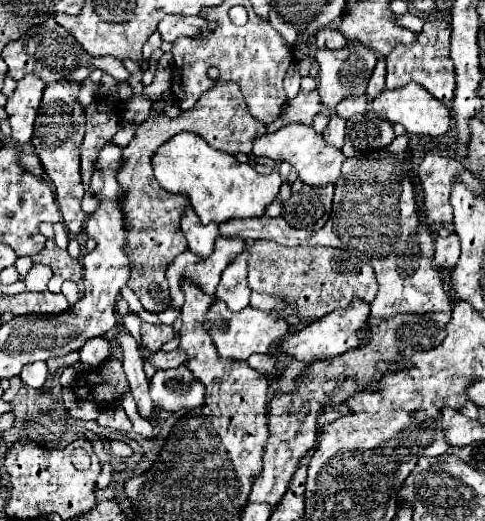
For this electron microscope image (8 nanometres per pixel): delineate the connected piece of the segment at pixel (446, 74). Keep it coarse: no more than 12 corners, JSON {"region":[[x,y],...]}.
{"region":[[427,19],[387,57],[387,89],[415,81],[443,105],[455,95],[451,25]]}

